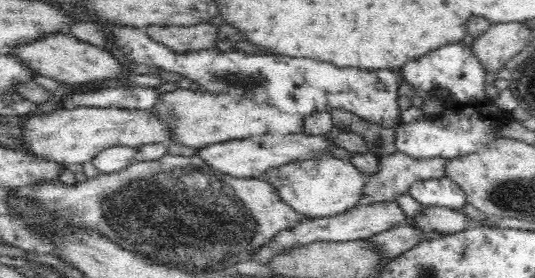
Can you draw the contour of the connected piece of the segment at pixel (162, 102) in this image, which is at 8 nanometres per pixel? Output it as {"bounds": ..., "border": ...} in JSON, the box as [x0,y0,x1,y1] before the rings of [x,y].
{"bounds":[150,89,303,150],"border":[[[177,89],[158,93],[156,103],[150,110],[168,132],[167,143],[180,144],[192,150],[202,149],[215,143],[248,139],[261,135],[290,135],[303,131],[303,118],[282,113],[268,106],[258,106],[246,99],[232,99],[228,96],[210,96],[198,90]]]}

